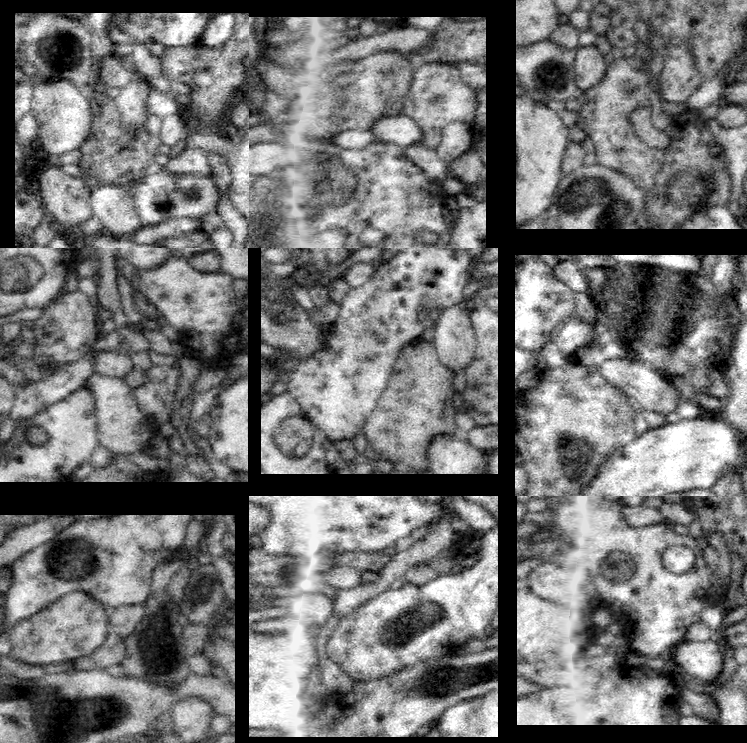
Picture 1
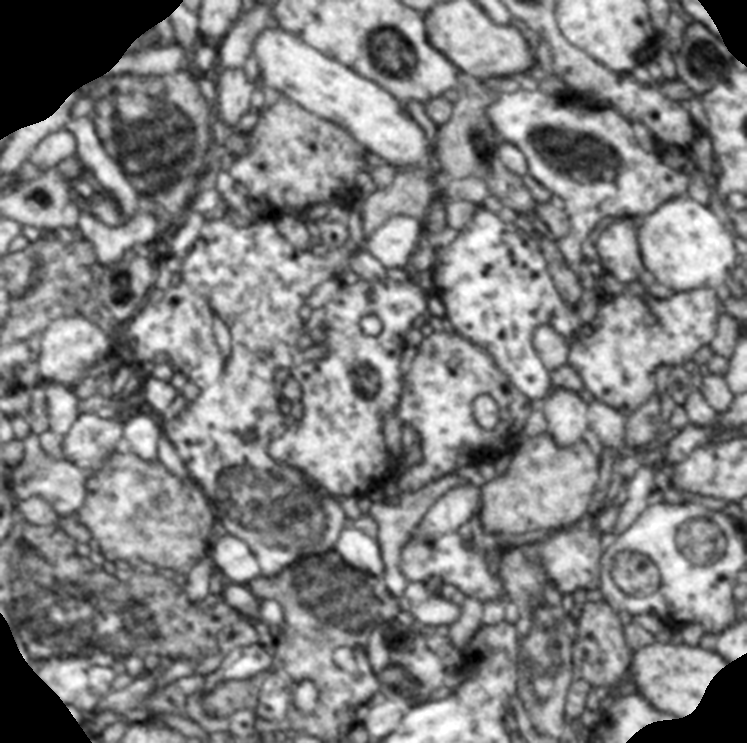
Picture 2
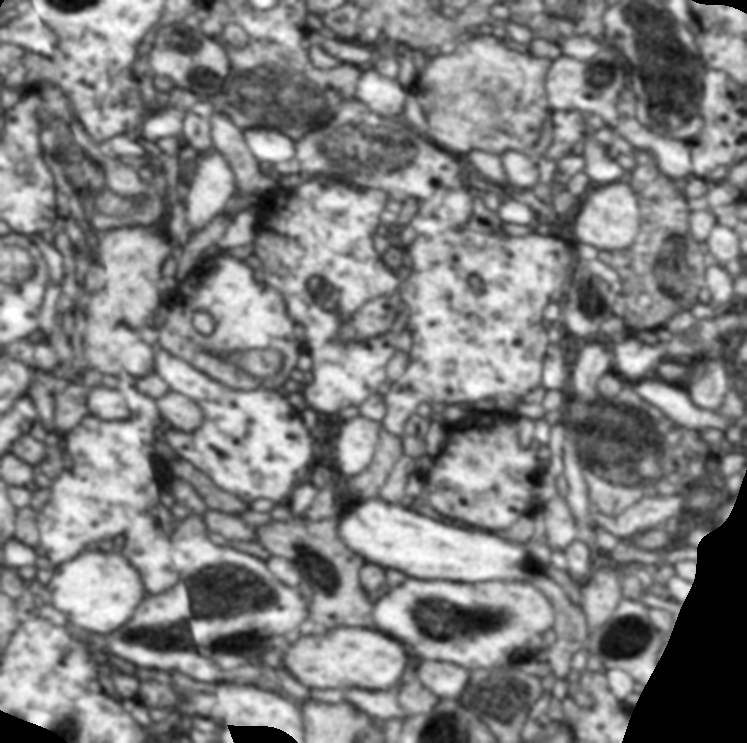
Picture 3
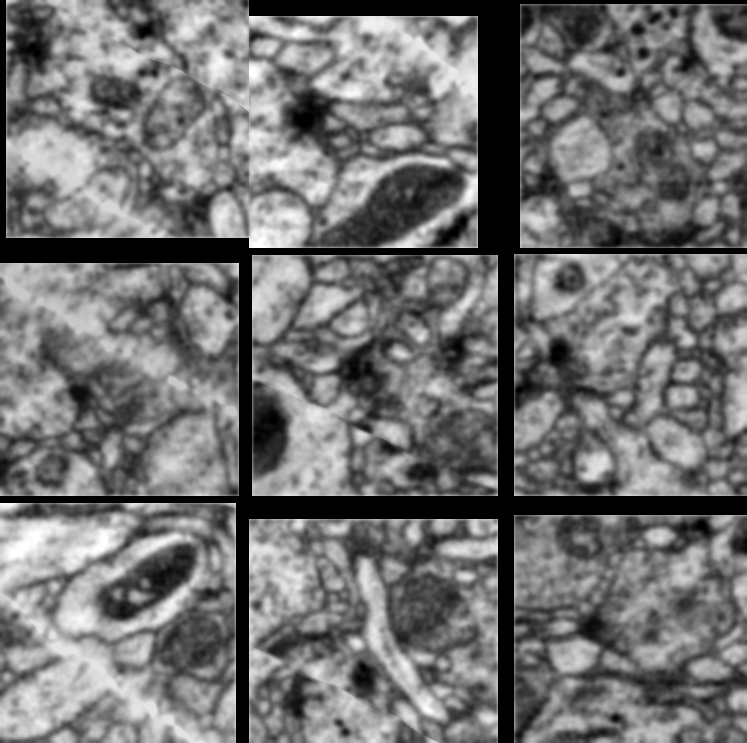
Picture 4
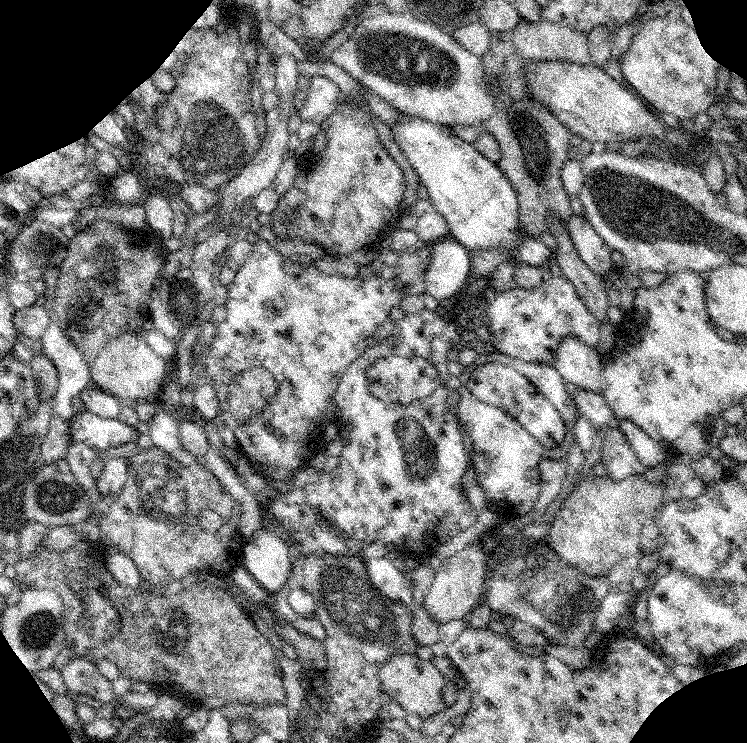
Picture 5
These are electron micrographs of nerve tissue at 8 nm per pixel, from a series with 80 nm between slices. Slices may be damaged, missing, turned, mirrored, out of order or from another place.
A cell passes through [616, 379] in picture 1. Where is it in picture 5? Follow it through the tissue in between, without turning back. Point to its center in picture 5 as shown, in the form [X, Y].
[324, 94]

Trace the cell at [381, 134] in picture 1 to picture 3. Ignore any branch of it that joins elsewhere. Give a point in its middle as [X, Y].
[522, 173]

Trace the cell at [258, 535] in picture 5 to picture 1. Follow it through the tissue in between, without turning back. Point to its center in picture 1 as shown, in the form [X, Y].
[256, 161]

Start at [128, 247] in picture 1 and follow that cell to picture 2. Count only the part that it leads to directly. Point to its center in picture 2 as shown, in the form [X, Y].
[90, 153]

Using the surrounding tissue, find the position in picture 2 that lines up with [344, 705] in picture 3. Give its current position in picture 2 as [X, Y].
[509, 4]

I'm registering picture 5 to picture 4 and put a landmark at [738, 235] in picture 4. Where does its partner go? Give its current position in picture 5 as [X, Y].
[99, 188]

